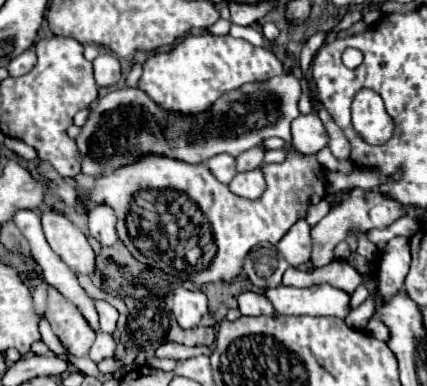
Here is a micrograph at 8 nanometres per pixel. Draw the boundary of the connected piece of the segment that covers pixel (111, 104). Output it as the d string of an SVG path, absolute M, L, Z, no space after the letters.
M279 74L265 82L243 84L239 90L221 94L209 110L199 114L165 110L137 86L113 90L97 100L87 122L81 126L81 134L75 138L81 156L81 174L101 178L141 160L145 154L205 164L221 152L239 156L271 136L289 142L289 124L301 114L297 108L299 98L301 84L293 74Z

